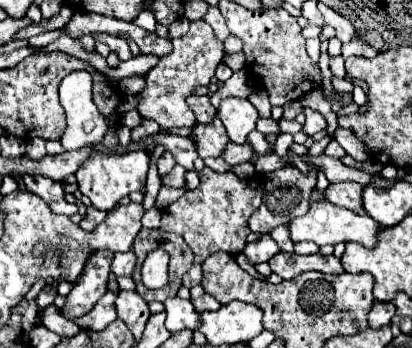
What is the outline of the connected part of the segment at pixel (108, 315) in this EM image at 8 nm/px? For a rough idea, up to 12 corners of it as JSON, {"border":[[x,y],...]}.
{"border":[[114,293],[98,305],[72,319],[80,329],[102,331],[118,315]]}

